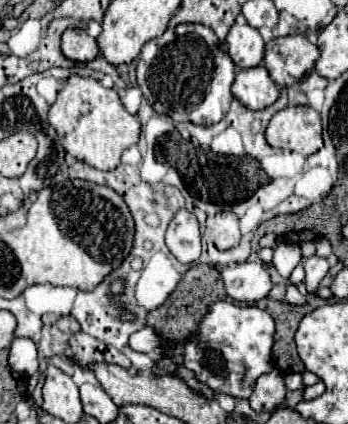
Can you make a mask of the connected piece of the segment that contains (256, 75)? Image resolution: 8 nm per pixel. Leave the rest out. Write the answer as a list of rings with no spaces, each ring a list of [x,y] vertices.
[[[265,66],[239,70],[233,82],[233,96],[251,110],[261,110],[279,98],[277,84],[271,80]]]

